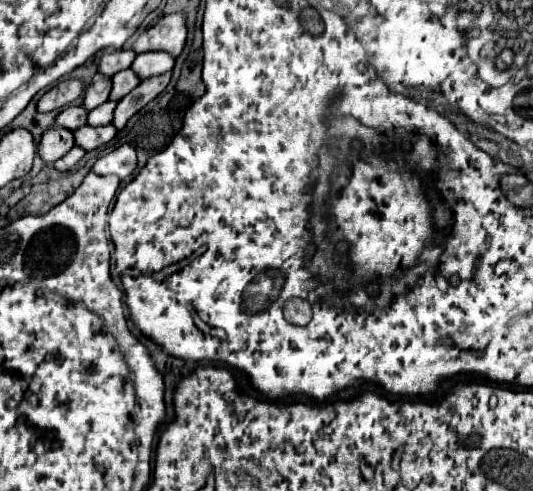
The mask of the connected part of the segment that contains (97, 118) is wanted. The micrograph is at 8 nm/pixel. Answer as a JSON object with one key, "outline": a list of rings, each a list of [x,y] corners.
{"outline":[[[105,102],[105,104],[97,106],[95,110],[91,110],[87,124],[93,124],[93,126],[105,126],[105,124],[109,124],[111,116],[113,116],[113,110],[115,110],[115,104],[117,102]]]}

